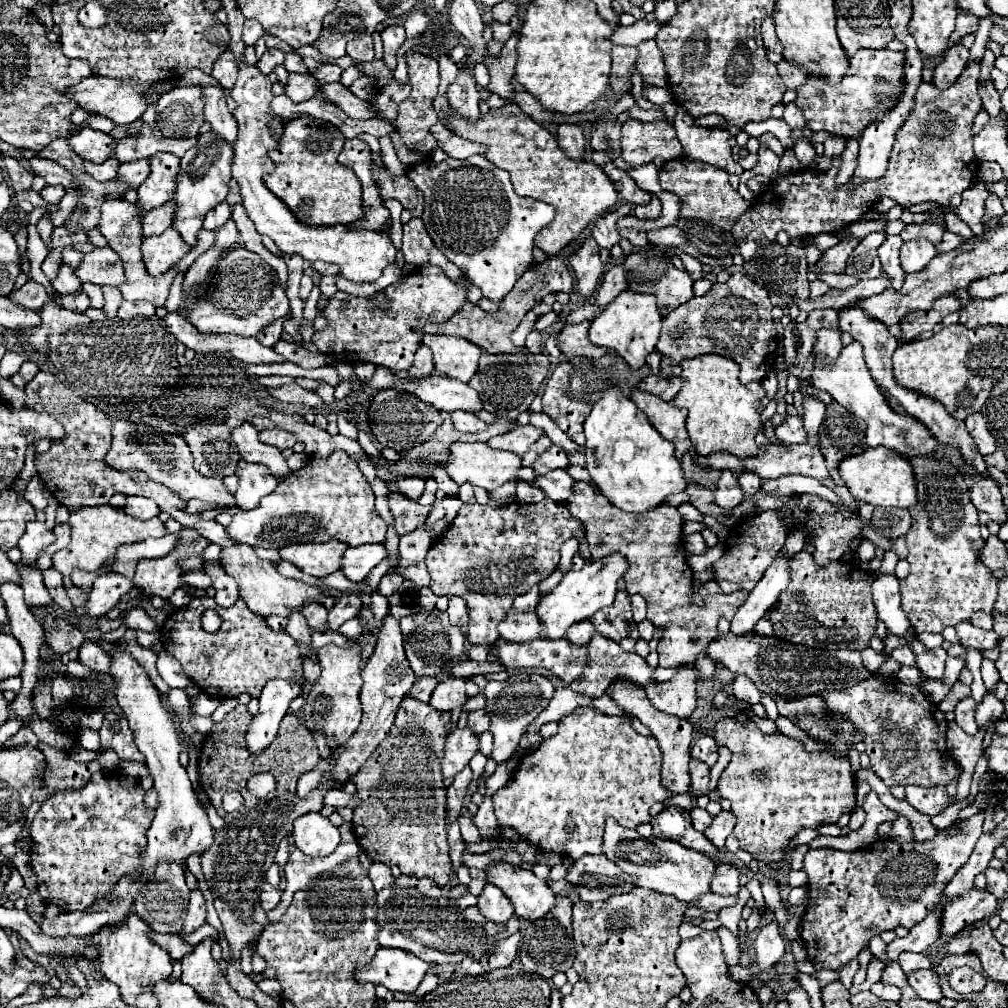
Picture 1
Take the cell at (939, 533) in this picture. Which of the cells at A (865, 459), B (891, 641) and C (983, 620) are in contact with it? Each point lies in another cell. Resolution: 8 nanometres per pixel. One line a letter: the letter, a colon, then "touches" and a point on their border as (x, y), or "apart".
A: touches (916, 483)
B: touches (914, 630)
C: touches (978, 610)

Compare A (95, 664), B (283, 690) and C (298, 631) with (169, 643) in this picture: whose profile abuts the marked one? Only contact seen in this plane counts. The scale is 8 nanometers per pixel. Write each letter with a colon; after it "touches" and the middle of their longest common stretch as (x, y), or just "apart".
A: apart
B: touches (279, 678)
C: touches (291, 637)

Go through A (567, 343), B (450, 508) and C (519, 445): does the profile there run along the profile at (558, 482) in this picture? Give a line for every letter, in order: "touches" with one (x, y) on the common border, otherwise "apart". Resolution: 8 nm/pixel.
A: apart
B: apart
C: apart

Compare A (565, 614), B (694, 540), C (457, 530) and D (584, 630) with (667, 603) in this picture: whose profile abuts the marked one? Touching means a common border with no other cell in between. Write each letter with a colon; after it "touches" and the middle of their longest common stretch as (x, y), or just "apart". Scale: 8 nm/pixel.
A: touches (623, 554)
B: touches (683, 544)
C: touches (576, 517)
D: apart

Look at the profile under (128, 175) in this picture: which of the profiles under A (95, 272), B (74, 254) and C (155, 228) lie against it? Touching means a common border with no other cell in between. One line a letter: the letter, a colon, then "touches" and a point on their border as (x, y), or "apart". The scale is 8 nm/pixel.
A: apart
B: apart
C: apart

